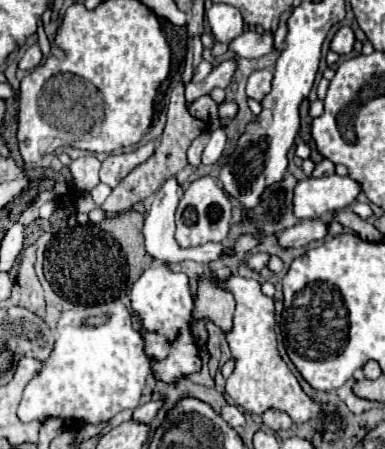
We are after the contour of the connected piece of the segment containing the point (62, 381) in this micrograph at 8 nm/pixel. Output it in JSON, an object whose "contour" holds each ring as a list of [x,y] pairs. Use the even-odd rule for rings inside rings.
{"contour":[[[115,300],[109,304],[97,306],[81,306],[77,310],[67,310],[61,314],[57,322],[57,338],[49,358],[43,362],[41,370],[29,380],[23,392],[23,400],[19,404],[17,416],[21,422],[33,422],[47,418],[63,420],[63,428],[73,428],[79,424],[101,424],[109,422],[121,410],[133,410],[141,402],[141,392],[145,386],[145,378],[149,374],[149,360],[143,352],[143,338],[133,328],[129,308]]]}

